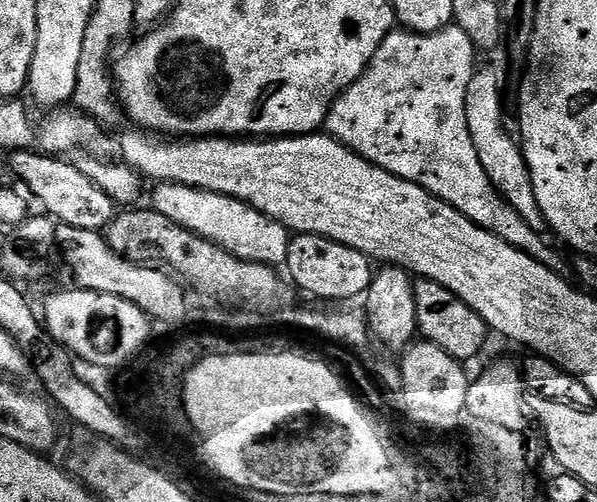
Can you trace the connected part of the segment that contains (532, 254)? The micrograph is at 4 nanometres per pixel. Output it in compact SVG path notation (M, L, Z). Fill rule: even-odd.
M455 26L437 32L392 31L382 46L378 46L366 71L332 103L326 121L327 135L382 170L421 184L439 200L445 200L454 206L454 210L470 218L470 222L493 232L510 246L521 248L527 256L544 264L551 272L565 278L571 277L574 268L570 260L568 264L567 258L558 249L551 248L544 241L545 237L533 230L530 222L526 222L523 211L504 199L490 182L486 170L482 170L478 150L474 150L474 138L470 138L470 126L466 126L466 86L470 86L472 73L478 67L476 56L478 50L472 45L472 39Z

